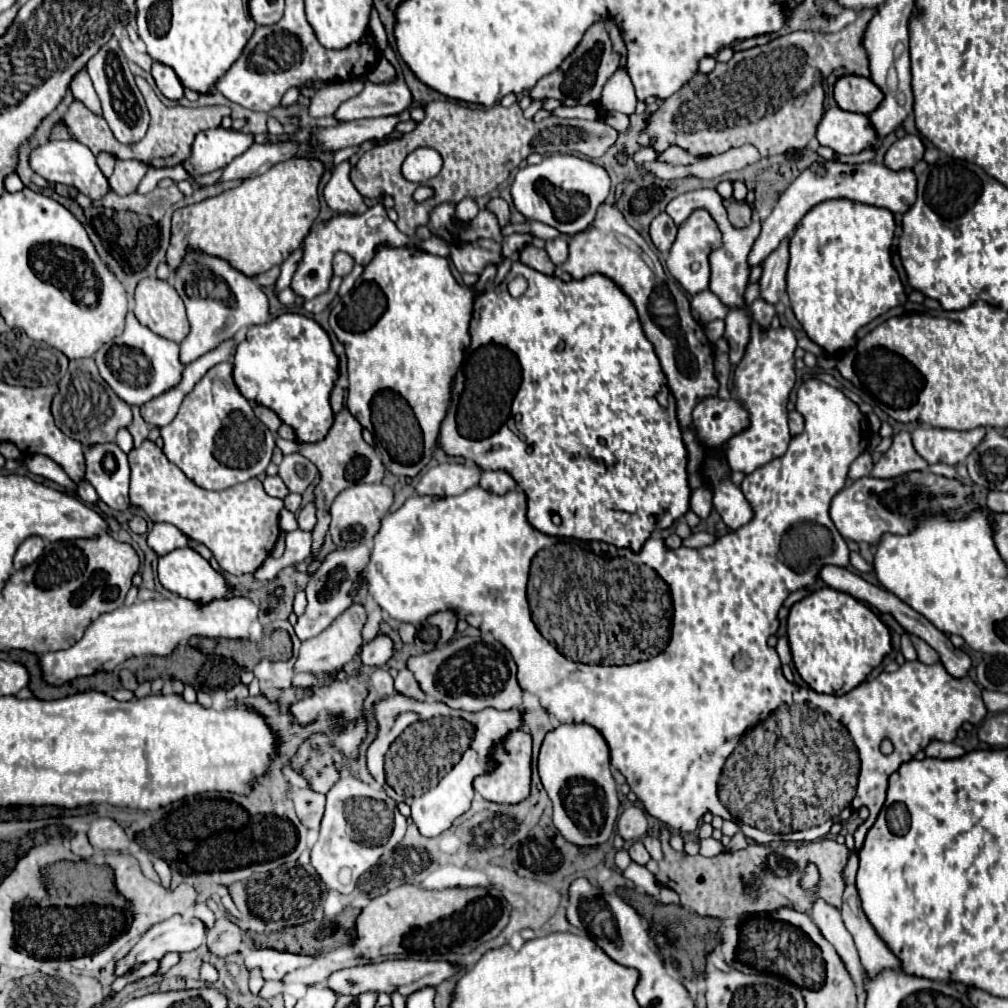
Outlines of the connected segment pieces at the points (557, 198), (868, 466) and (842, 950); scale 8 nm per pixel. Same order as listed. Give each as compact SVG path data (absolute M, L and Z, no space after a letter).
M549 155L539 165L519 169L511 185L511 199L525 219L541 221L563 235L577 235L593 223L597 207L609 195L609 185L611 181L603 167L575 155Z
M865 451L865 453L861 453L853 463L851 463L851 467L849 467L849 477L855 481L855 479L861 479L861 477L867 477L869 473L871 473L871 469L873 469L873 459L871 459L871 455Z
M817 897L813 901L811 907L811 917L815 921L815 925L821 929L823 937L837 949L839 957L843 959L847 971L851 973L853 981L857 983L857 987L863 987L863 969L861 969L861 961L853 943L851 933L845 929L843 921L841 921L841 913L835 905L829 905L827 901L823 901L821 897Z

